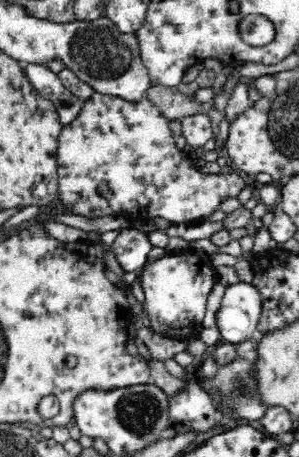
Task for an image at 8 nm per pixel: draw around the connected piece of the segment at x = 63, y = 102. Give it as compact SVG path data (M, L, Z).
M28 64L23 70L30 83L34 84L38 94L54 103L58 112L58 120L63 125L71 123L79 115L83 101L71 93L63 85L59 76L49 70L47 65Z

